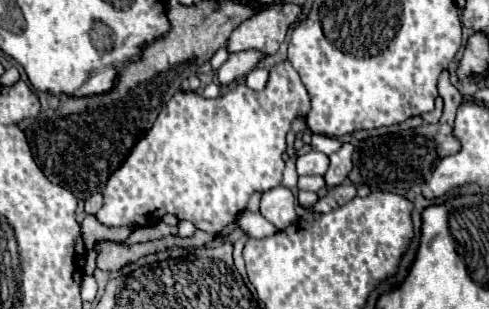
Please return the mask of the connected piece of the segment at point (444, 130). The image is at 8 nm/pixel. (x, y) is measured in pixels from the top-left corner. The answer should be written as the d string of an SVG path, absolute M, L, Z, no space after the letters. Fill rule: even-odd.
M444 70L440 74L438 92L440 92L440 98L444 100L444 112L442 112L442 118L438 120L438 124L420 124L416 128L406 128L406 130L398 130L398 132L358 130L344 138L344 142L350 142L354 146L354 156L352 156L354 168L350 172L350 180L356 186L366 184L372 192L404 194L410 188L428 182L438 160L442 160L444 156L456 154L460 150L460 142L452 136L452 128L454 128L456 106L460 104L462 94L450 82L448 70Z

